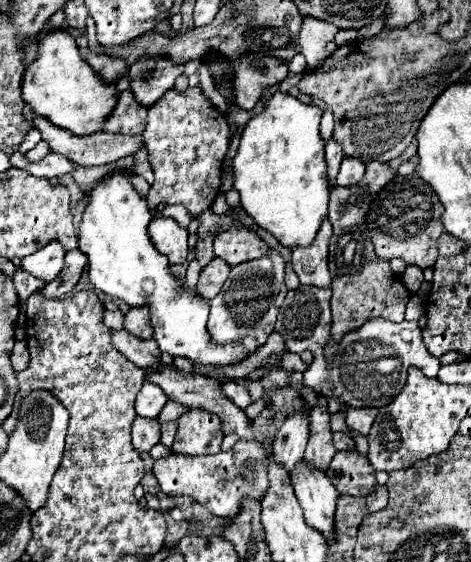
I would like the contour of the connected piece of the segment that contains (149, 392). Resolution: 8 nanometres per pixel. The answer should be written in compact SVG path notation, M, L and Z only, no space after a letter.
M146 381L136 397L136 413L146 419L156 419L162 407L166 405L166 401L168 401L166 393L158 385Z

